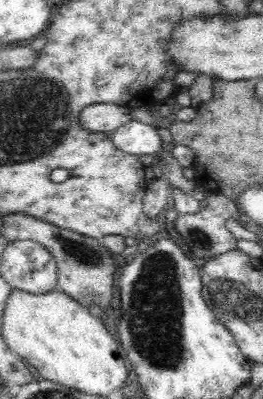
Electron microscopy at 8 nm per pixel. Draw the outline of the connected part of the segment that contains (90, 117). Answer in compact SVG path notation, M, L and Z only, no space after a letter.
M99 103L86 106L80 114L80 125L85 129L99 134L110 134L122 124L132 121L131 108L123 104Z

